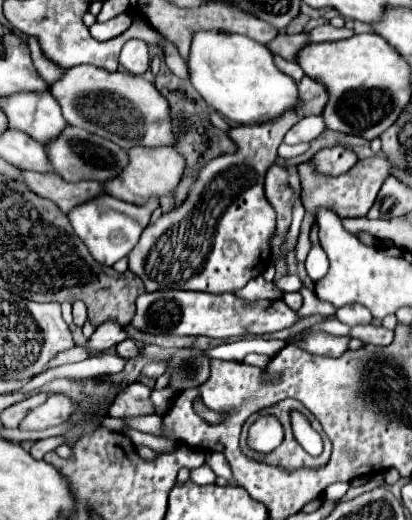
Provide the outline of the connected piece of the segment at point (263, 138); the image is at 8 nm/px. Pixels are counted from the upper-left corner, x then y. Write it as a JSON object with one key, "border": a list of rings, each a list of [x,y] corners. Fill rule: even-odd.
{"border":[[[306,76],[298,84],[298,108],[288,110],[276,120],[268,120],[262,124],[250,124],[250,126],[232,126],[228,136],[238,142],[240,152],[234,154],[222,154],[218,158],[212,158],[194,180],[186,200],[180,206],[174,206],[170,212],[162,214],[156,222],[150,222],[148,228],[142,232],[140,242],[136,248],[128,254],[130,270],[142,278],[148,292],[164,290],[164,288],[180,288],[180,290],[200,290],[200,292],[234,292],[242,288],[248,280],[260,276],[266,266],[270,264],[270,236],[276,228],[276,216],[272,206],[268,204],[264,196],[264,172],[274,164],[276,150],[282,144],[284,134],[304,116],[320,114],[324,110],[324,104],[328,100],[328,94],[324,94],[324,88],[316,84],[314,80],[308,80]]]}

